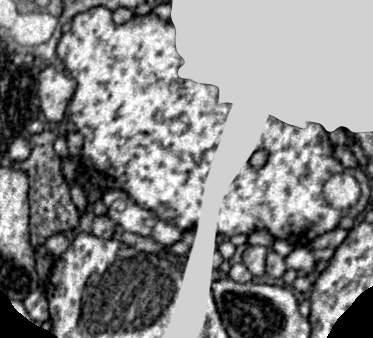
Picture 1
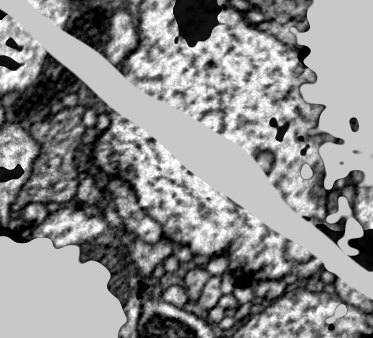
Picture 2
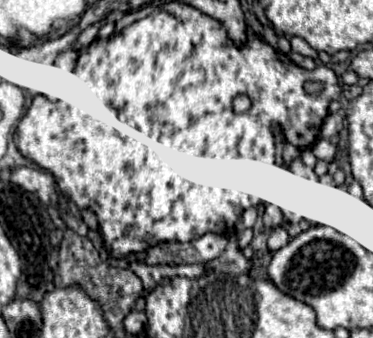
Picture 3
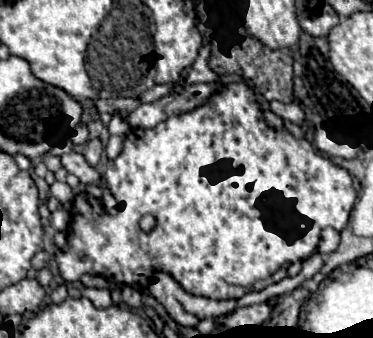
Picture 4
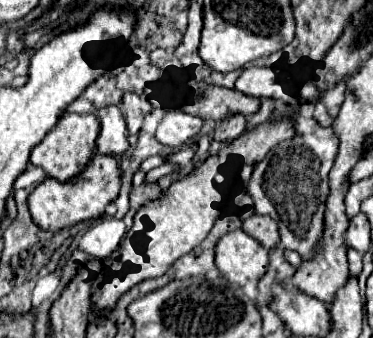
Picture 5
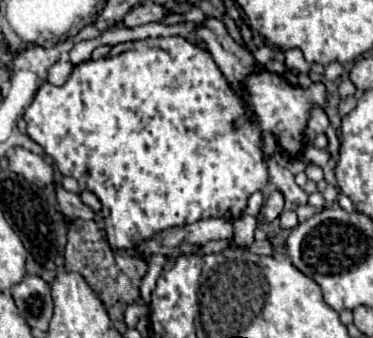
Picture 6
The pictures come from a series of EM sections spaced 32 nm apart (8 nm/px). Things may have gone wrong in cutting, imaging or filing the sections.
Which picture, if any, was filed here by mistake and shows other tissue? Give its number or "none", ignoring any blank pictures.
5

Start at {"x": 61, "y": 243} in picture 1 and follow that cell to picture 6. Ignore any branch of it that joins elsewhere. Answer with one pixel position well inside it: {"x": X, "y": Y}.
{"x": 134, "y": 313}

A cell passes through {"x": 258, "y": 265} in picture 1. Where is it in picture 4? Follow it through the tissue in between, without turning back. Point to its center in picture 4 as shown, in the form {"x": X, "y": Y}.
{"x": 91, "y": 150}

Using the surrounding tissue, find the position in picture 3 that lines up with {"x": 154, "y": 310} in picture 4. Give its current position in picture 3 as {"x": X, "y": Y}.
{"x": 251, "y": 17}

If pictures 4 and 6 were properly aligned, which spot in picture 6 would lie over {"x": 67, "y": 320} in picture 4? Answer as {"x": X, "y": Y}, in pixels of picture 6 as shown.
{"x": 331, "y": 41}

